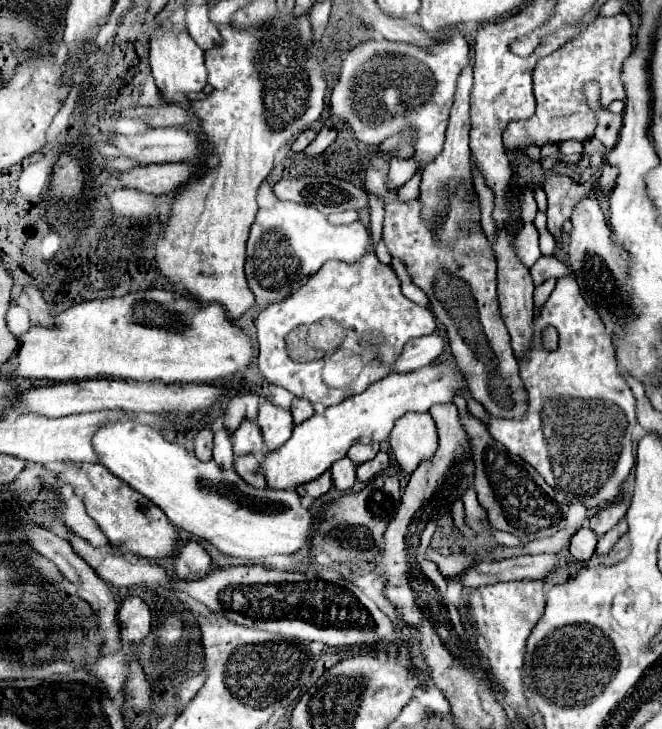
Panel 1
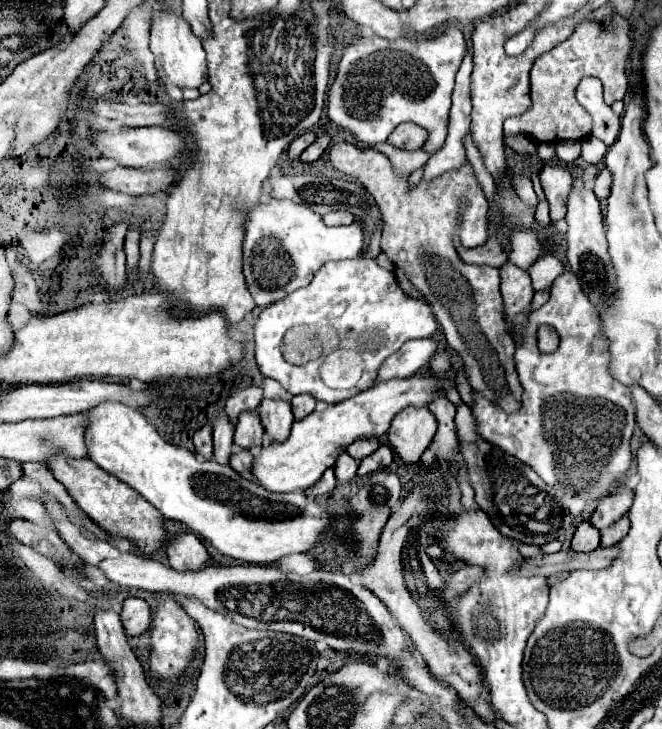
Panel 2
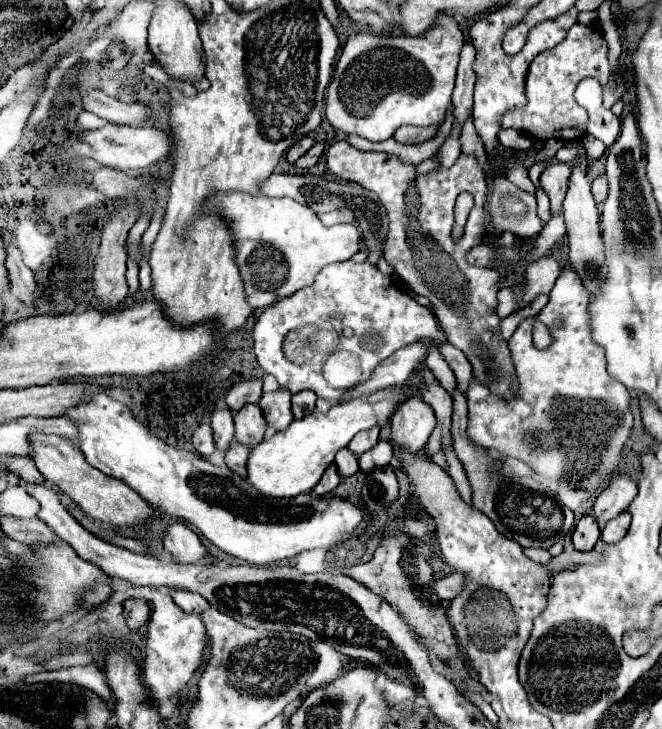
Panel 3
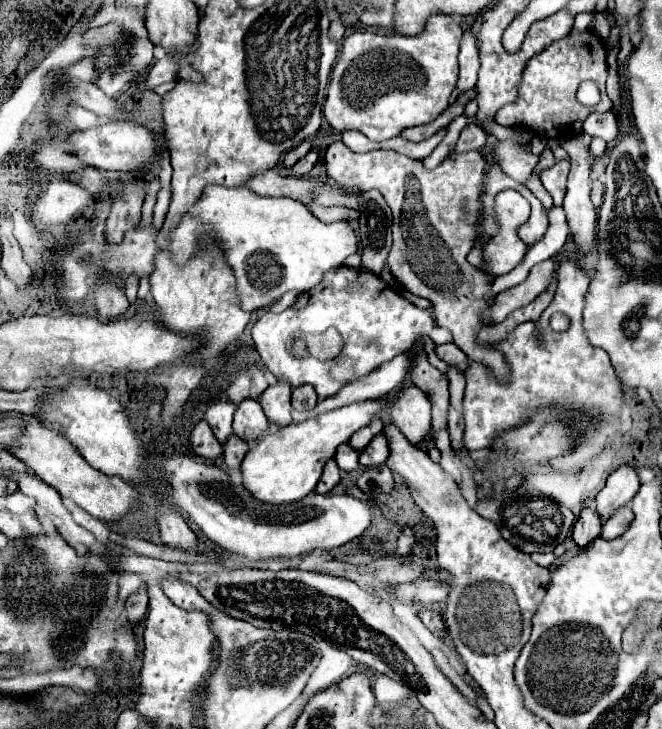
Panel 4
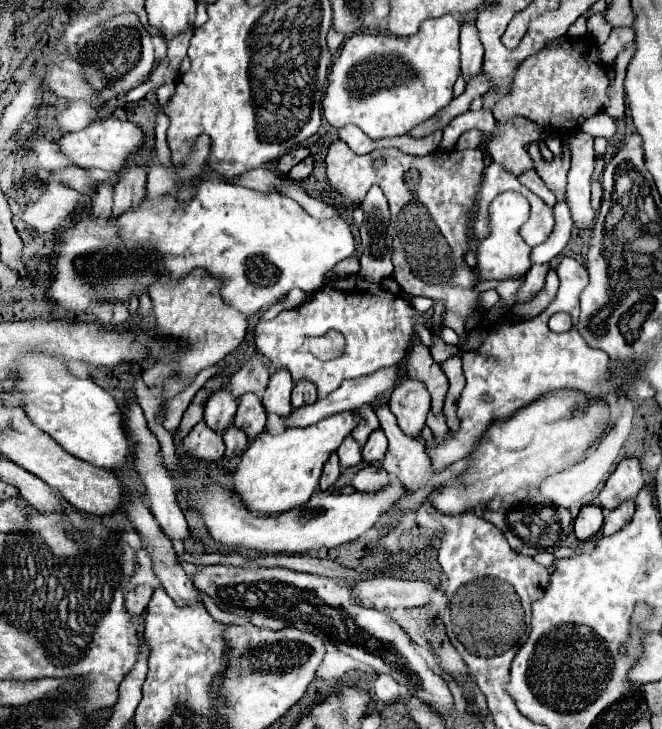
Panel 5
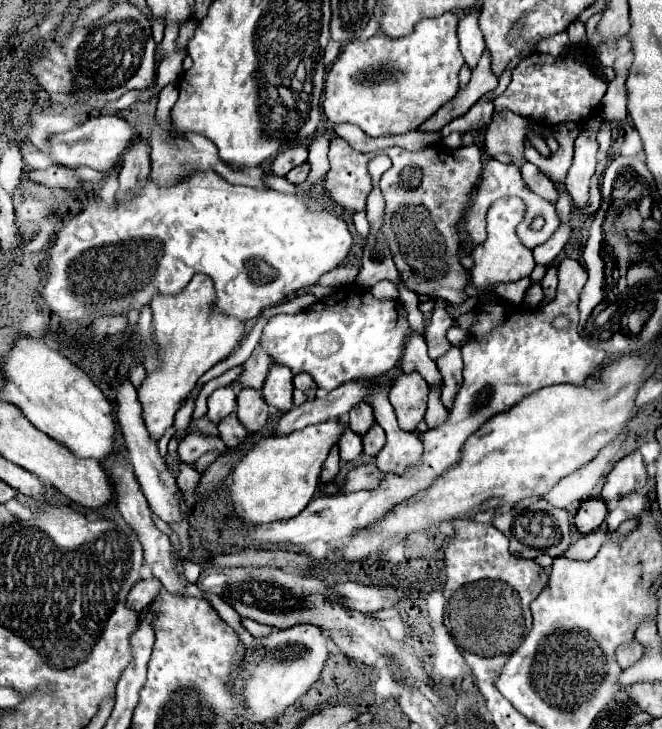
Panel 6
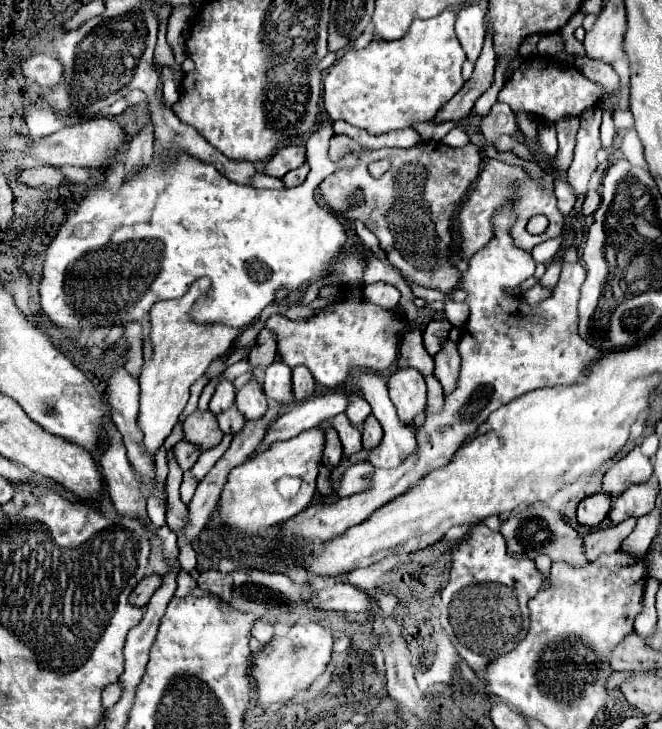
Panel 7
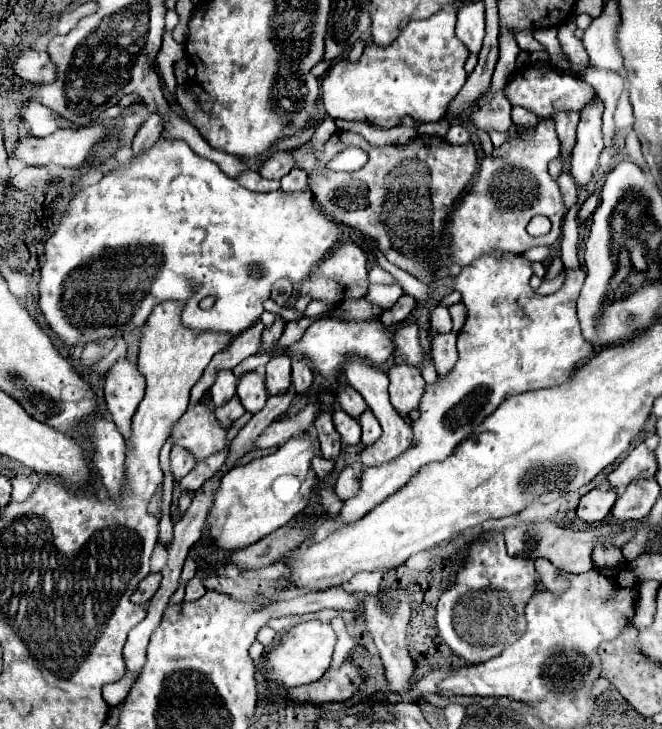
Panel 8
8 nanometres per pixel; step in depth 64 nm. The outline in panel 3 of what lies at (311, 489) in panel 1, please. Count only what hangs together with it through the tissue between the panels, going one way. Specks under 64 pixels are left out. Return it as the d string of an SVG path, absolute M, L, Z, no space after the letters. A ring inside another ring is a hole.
M330 464L328 470L324 472L320 484L316 484L316 488L314 488L312 492L316 492L318 496L320 496L320 494L328 494L328 492L332 492L332 490L340 484L340 480L342 480L342 478L340 478L340 474L338 474L336 464Z

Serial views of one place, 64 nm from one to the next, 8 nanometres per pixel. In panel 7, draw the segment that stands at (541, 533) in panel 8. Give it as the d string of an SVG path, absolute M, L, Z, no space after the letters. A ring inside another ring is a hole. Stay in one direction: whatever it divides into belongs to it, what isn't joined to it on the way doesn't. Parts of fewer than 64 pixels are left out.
M520 508L506 522L502 522L500 532L506 538L508 552L512 556L524 556L534 560L538 554L546 554L552 558L552 562L566 562L576 568L582 568L582 564L588 564L588 558L584 552L584 538L574 528L570 528L558 512L546 510L542 512L542 516L538 514L530 516L526 508Z

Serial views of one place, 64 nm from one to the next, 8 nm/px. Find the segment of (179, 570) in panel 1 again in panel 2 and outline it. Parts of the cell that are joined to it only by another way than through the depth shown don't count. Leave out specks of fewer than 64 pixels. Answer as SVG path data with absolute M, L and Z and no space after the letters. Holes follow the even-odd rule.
M182 532L170 538L166 544L166 554L168 554L170 566L176 570L202 568L210 558L204 544L192 532Z

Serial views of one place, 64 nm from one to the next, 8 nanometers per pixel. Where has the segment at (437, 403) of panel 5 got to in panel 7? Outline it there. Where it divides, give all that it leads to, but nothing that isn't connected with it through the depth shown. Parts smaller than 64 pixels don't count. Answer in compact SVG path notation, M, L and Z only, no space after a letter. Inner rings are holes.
M408 328L400 336L400 352L398 352L398 366L400 368L416 368L424 376L434 372L434 360L424 350L422 332L418 328Z

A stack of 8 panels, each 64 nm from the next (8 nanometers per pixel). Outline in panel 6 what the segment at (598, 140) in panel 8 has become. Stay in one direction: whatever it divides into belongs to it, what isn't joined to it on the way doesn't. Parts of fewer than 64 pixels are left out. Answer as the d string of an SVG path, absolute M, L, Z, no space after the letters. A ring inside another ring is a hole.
M584 128L576 138L574 162L572 162L568 176L564 180L564 186L570 192L574 204L582 206L582 208L588 202L588 184L590 184L590 178L594 176L596 152L598 152L596 132L590 128Z

